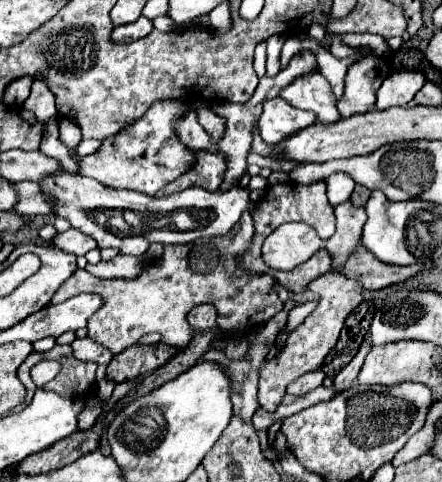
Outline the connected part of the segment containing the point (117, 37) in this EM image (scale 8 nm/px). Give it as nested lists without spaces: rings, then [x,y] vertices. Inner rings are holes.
[[[141,17],[135,23],[127,23],[127,25],[115,27],[111,39],[115,43],[129,43],[129,41],[135,41],[135,39],[141,39],[141,37],[149,35],[151,31],[153,31],[153,23],[147,17]]]

